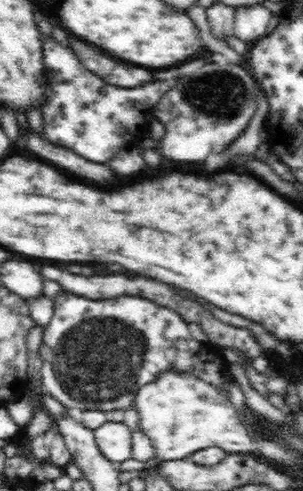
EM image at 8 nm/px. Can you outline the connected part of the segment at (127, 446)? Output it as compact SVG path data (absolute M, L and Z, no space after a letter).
M106 422L93 430L98 448L112 463L132 457L132 436L124 422Z

